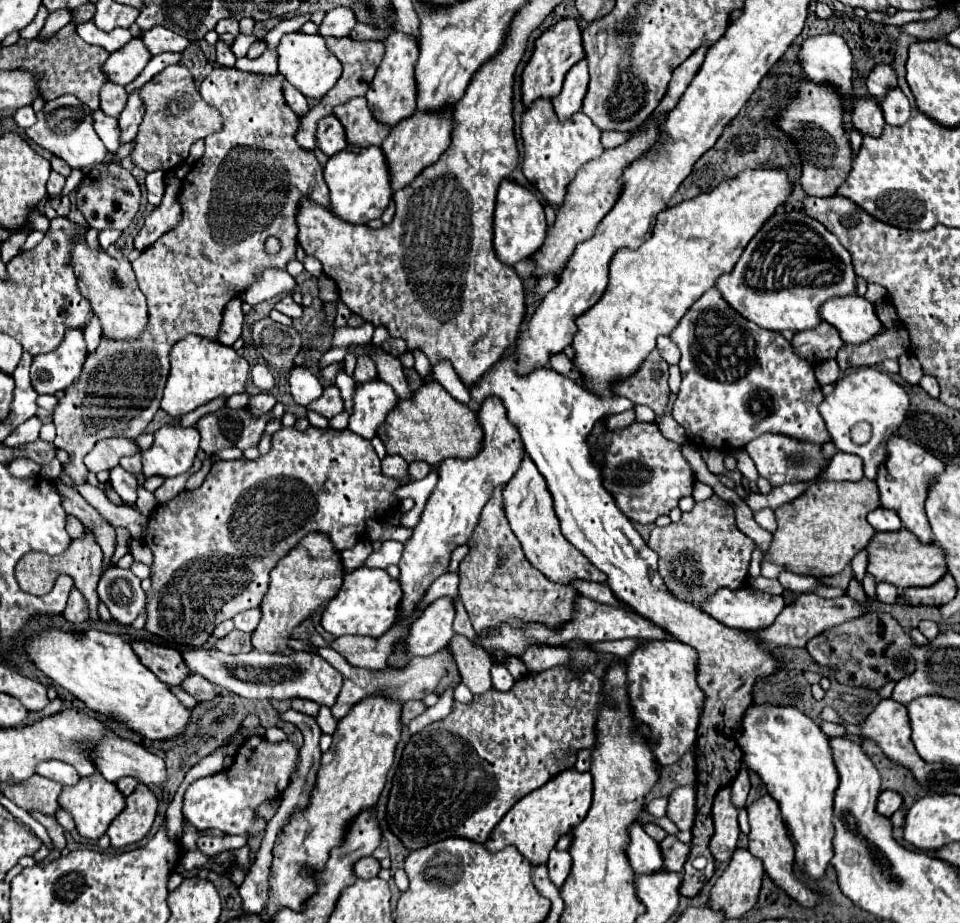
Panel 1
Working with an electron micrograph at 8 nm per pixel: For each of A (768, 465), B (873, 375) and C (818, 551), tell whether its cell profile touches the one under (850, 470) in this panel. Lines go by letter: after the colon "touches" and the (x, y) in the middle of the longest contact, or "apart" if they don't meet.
A: touches (825, 469)
B: touches (856, 456)
C: touches (842, 480)

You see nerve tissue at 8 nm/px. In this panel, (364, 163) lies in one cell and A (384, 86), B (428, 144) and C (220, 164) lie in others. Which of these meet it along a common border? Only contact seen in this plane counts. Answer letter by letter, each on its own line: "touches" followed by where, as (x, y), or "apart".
A: apart
B: touches (387, 167)
C: touches (327, 187)

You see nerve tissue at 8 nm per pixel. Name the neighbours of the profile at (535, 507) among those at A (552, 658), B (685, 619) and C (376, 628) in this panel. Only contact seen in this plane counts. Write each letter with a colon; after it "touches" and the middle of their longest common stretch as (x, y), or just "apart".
A: apart
B: touches (559, 522)
C: apart

